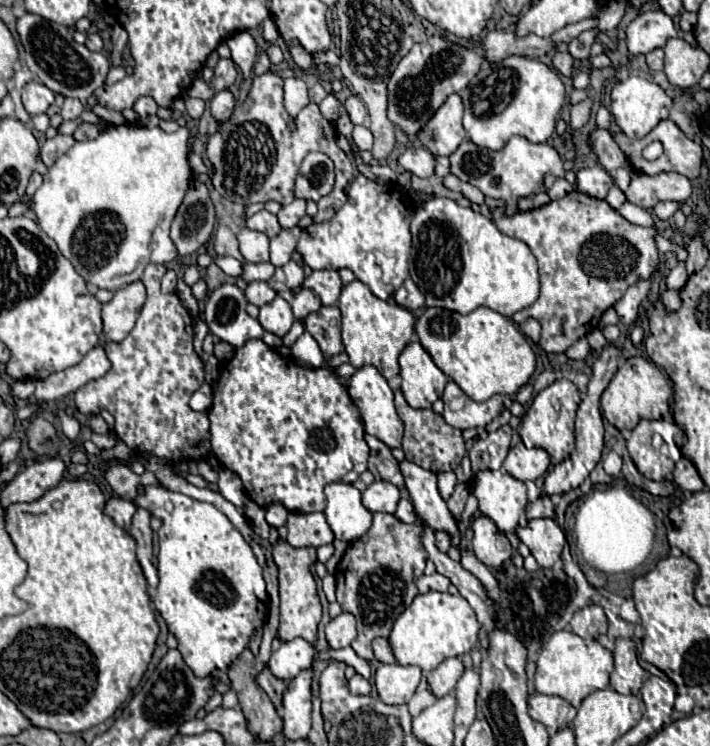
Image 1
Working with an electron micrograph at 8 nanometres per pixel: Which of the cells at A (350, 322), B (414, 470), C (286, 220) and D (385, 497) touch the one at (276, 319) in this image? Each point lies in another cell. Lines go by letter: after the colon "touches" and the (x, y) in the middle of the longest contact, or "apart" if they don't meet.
A: apart
B: apart
C: apart
D: apart

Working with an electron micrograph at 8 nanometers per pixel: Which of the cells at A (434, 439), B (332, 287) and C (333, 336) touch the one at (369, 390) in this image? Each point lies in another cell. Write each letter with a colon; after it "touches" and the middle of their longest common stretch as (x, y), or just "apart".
A: touches (399, 418)
B: apart
C: apart

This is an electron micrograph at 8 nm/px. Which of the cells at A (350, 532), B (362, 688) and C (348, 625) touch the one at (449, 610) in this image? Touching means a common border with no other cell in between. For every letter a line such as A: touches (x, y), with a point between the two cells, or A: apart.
A: apart
B: apart
C: apart

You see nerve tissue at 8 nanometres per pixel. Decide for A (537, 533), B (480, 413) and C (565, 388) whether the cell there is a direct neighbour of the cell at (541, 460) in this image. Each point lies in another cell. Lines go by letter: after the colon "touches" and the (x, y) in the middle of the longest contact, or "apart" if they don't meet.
A: apart
B: apart
C: touches (537, 447)

